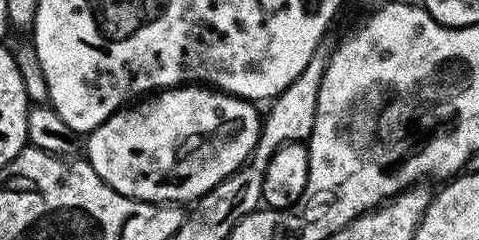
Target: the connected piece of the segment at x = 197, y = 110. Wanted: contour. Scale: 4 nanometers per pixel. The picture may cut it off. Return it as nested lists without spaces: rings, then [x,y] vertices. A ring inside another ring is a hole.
[[[184,85],[182,87],[165,87],[156,91],[130,105],[122,107],[113,117],[109,117],[97,129],[89,132],[85,139],[85,158],[102,178],[115,190],[130,199],[140,199],[146,203],[178,203],[180,205],[190,204],[199,199],[209,189],[216,187],[221,181],[225,181],[235,171],[246,163],[247,158],[253,153],[257,145],[257,137],[261,126],[261,111],[258,111],[254,102],[246,99],[238,99],[235,95],[228,95],[226,91],[218,90],[210,85]]]

